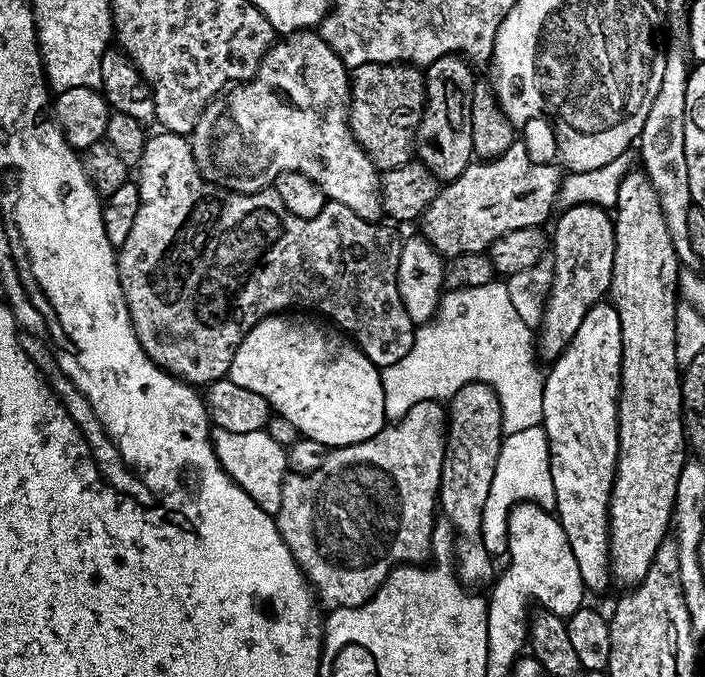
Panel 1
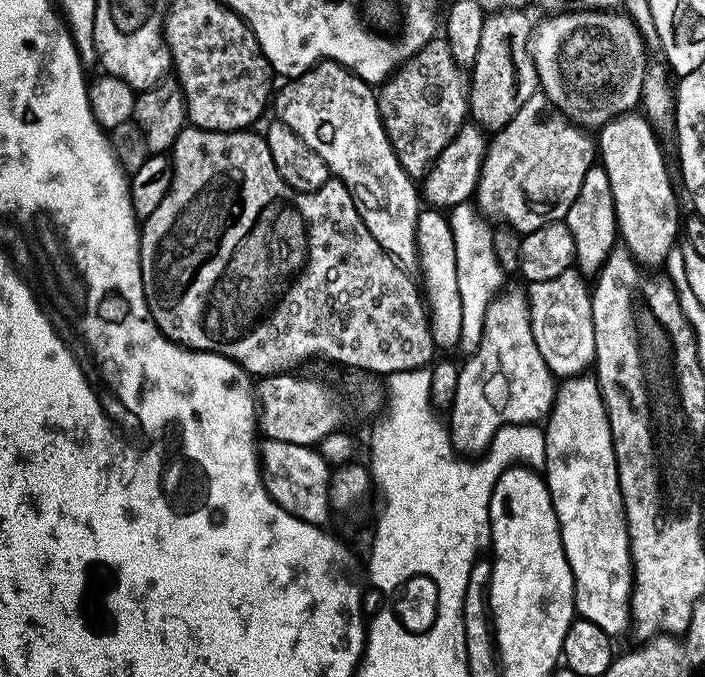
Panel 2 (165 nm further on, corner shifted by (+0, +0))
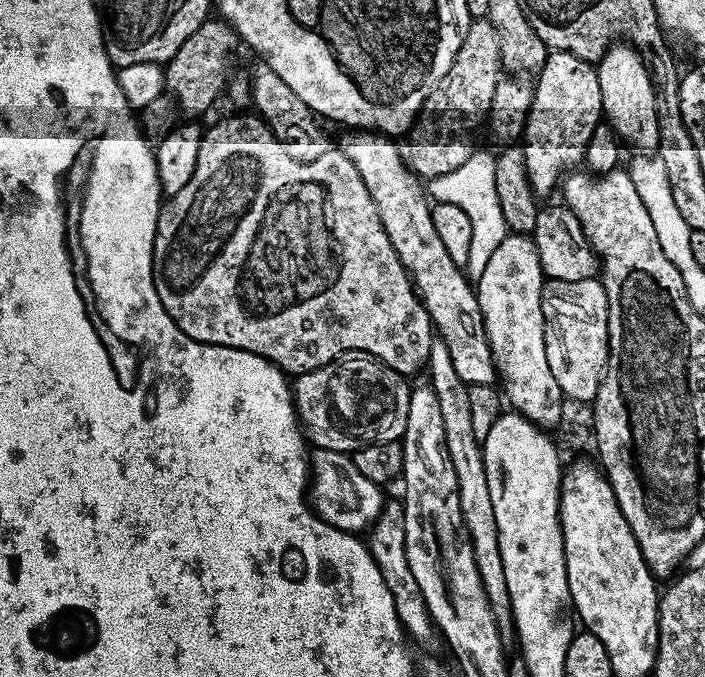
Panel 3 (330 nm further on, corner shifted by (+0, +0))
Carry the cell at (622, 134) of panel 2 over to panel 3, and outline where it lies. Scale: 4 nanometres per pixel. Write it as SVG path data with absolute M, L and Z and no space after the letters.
M616 42L598 61L596 69L602 86L603 115L612 125L617 137L625 145L640 148L641 153L648 154L658 146L658 110L656 109L656 91L652 85L652 73L631 43Z

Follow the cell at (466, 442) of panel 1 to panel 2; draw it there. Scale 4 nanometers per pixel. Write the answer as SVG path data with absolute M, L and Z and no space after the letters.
M516 288L501 291L497 294L489 304L489 308L485 314L485 324L482 330L481 341L478 342L478 346L475 352L471 353L467 357L465 364L459 365L460 373L458 374L458 390L454 390L454 398L450 405L450 411L452 411L452 417L446 420L447 427L450 429L450 435L452 437L452 445L456 447L457 452L463 454L465 457L472 458L477 454L483 454L487 452L490 442L494 438L494 434L498 434L498 430L504 424L526 424L529 423L530 418L536 418L541 414L547 414L552 410L552 404L556 401L556 389L558 387L557 377L552 375L550 369L546 366L546 362L542 358L542 354L538 350L538 342L534 342L534 330L530 330L530 310L528 309L528 297L523 291L520 292Z

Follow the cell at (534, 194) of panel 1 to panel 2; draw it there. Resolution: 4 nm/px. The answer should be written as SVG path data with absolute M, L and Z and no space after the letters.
M540 94L532 96L530 102L526 102L526 106L522 106L514 118L510 118L507 126L489 139L474 197L480 215L497 225L508 225L519 234L563 221L578 190L582 190L582 178L586 178L586 170L598 156L597 141L593 137L591 140L588 137L591 135L585 129L572 123L563 114L544 116L544 108L545 97Z

